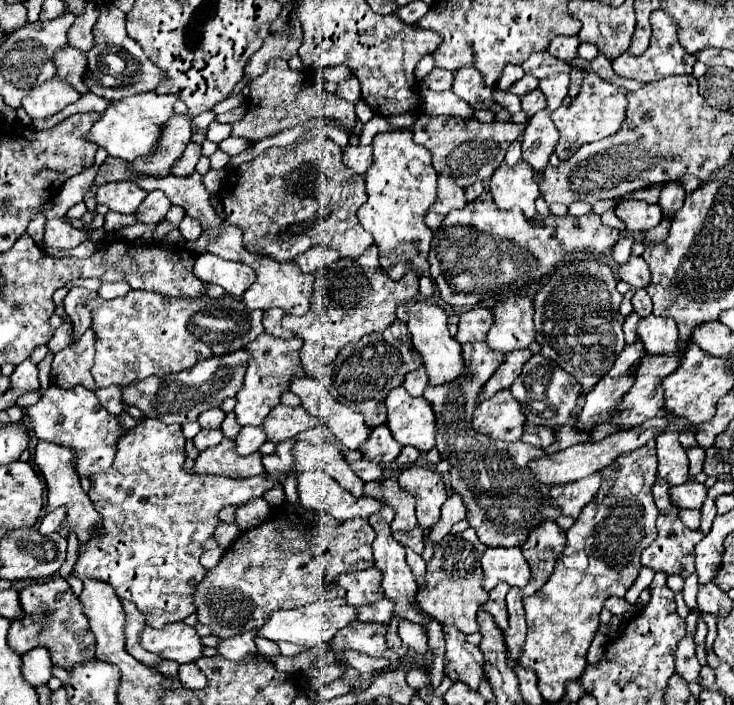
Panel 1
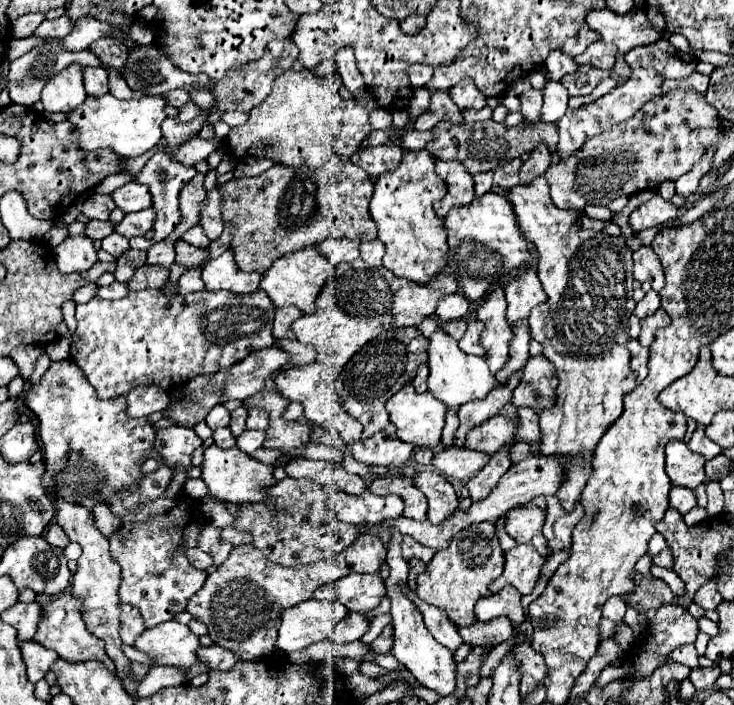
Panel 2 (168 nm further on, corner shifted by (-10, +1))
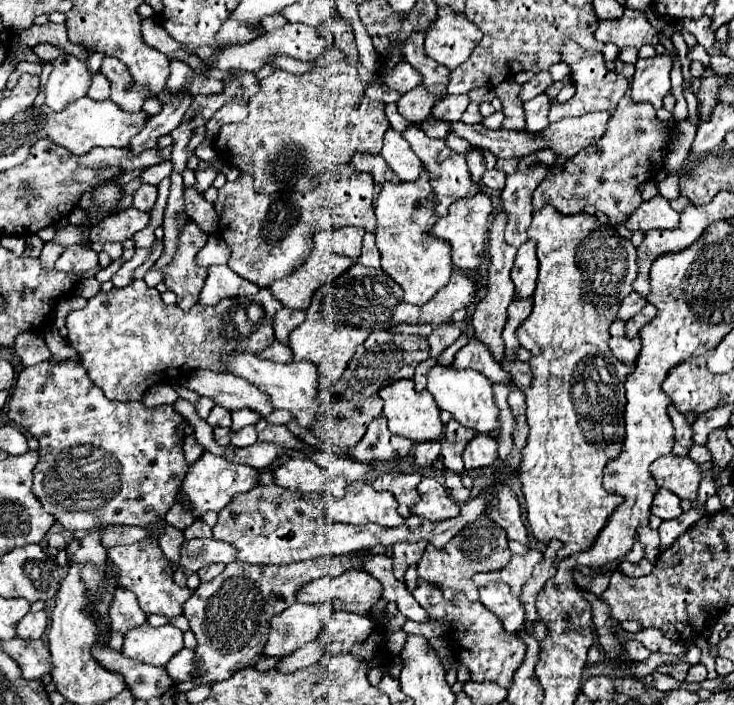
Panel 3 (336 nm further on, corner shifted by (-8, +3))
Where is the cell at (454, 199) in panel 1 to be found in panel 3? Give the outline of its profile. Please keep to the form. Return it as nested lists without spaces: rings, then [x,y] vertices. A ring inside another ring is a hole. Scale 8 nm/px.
[[[410,125],[406,127],[406,131],[402,131],[402,137],[410,143],[412,151],[420,157],[420,161],[426,165],[428,169],[428,175],[430,175],[430,185],[432,189],[436,191],[436,213],[440,217],[444,217],[448,213],[448,207],[458,201],[458,199],[464,199],[464,197],[474,197],[478,193],[476,185],[470,181],[470,173],[468,173],[468,167],[466,167],[466,155],[462,153],[456,153],[452,149],[448,149],[444,145],[442,139],[432,139],[426,135],[426,131],[420,127],[420,125]]]

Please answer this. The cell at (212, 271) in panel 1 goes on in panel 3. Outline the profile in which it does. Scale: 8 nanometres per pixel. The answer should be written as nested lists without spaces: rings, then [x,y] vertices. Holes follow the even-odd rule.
[[[212,265],[208,267],[206,283],[200,291],[200,303],[202,305],[216,305],[224,297],[236,297],[236,295],[254,295],[258,293],[258,285],[252,281],[246,281],[238,277],[228,265]]]

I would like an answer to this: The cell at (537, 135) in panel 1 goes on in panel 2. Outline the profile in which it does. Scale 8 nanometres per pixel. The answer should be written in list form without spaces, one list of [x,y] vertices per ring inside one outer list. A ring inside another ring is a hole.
[[[540,143],[530,153],[530,159],[520,169],[520,185],[530,185],[536,177],[544,175],[546,169],[550,167],[550,161],[552,161],[552,155],[550,155],[546,143]]]

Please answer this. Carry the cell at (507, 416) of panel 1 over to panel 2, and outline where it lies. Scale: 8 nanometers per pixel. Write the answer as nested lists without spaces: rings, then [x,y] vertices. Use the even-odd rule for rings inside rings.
[[[496,415],[488,421],[484,421],[480,427],[474,427],[466,435],[466,449],[480,451],[486,455],[494,455],[508,439],[512,439],[518,431],[518,423],[504,419],[502,415]]]

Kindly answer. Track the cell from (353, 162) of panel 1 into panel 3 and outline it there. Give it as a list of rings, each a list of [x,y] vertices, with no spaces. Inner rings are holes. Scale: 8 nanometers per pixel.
[[[356,153],[356,155],[352,157],[352,165],[354,165],[358,171],[370,173],[376,185],[380,185],[380,183],[384,183],[384,181],[392,181],[392,183],[398,183],[398,181],[400,181],[400,179],[396,177],[396,173],[390,169],[390,165],[384,161],[382,155]]]

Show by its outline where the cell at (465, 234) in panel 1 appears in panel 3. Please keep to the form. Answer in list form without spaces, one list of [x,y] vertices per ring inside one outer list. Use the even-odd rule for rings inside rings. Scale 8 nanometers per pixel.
[[[476,193],[474,197],[470,199],[460,199],[456,203],[450,205],[450,211],[446,217],[440,217],[434,227],[432,227],[432,235],[440,237],[440,239],[446,239],[450,241],[452,245],[452,263],[458,267],[458,269],[464,269],[464,271],[480,271],[482,263],[486,261],[484,259],[484,249],[486,249],[486,243],[488,243],[488,229],[490,229],[490,221],[494,217],[494,205],[492,205],[492,199],[486,195],[486,193]]]

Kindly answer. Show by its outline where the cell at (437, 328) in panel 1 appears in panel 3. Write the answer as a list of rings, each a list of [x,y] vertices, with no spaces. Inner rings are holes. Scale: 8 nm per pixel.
[[[438,361],[428,373],[426,389],[434,395],[438,407],[448,411],[464,427],[472,427],[478,433],[490,433],[492,437],[498,437],[498,407],[494,405],[492,381],[488,377],[476,369],[454,369],[454,365],[442,365]]]

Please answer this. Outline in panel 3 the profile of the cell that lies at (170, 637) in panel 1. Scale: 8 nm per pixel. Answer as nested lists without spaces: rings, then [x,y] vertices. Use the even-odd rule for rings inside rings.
[[[146,623],[124,635],[122,653],[130,659],[164,667],[180,649],[184,649],[180,629],[174,625],[152,627]]]

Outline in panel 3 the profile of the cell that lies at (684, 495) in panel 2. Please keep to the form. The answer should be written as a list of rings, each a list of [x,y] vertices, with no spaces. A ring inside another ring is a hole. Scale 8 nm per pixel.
[[[660,489],[658,495],[654,497],[652,503],[652,513],[664,521],[668,519],[676,519],[682,515],[682,507],[680,507],[680,497],[674,497],[674,493]]]

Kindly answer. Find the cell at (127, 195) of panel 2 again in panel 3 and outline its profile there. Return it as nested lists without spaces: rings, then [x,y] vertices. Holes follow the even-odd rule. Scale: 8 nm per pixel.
[[[140,185],[140,189],[132,195],[132,207],[140,211],[150,211],[156,203],[158,189],[154,185]]]

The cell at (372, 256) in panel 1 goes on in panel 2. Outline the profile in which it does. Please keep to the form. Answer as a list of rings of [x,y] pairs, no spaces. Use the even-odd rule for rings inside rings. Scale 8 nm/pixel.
[[[378,239],[360,243],[360,259],[366,261],[368,265],[380,267],[382,265],[382,257],[384,257],[384,243],[380,243]]]

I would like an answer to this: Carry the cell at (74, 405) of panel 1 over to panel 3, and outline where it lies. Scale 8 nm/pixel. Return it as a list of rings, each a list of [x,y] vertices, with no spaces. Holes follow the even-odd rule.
[[[76,359],[62,363],[44,361],[22,369],[8,403],[8,417],[38,439],[40,461],[34,469],[32,493],[68,531],[88,531],[112,523],[148,529],[174,505],[176,493],[188,473],[182,453],[182,437],[176,437],[176,427],[182,421],[182,415],[172,405],[146,407],[142,401],[120,403],[106,399],[102,389],[90,381],[86,369]]]

